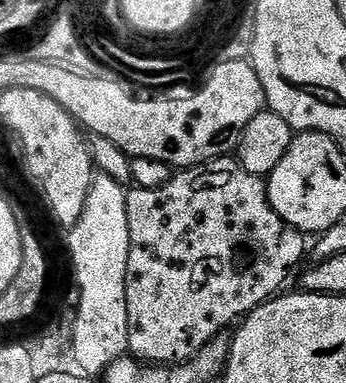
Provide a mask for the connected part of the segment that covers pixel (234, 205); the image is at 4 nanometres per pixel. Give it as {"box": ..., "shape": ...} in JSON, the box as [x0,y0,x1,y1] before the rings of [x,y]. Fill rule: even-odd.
{"box":[127,158,308,366],"shape":[[[220,158],[210,164],[196,166],[174,173],[168,184],[160,188],[135,188],[127,192],[127,208],[129,220],[129,258],[127,274],[128,298],[128,346],[134,359],[150,362],[160,366],[185,364],[207,345],[214,336],[220,335],[223,328],[230,329],[236,322],[242,321],[247,313],[260,308],[280,291],[279,288],[291,276],[291,271],[303,260],[303,251],[308,251],[304,233],[289,227],[273,210],[267,197],[267,186],[262,176],[254,176],[239,165],[238,159]]]}

